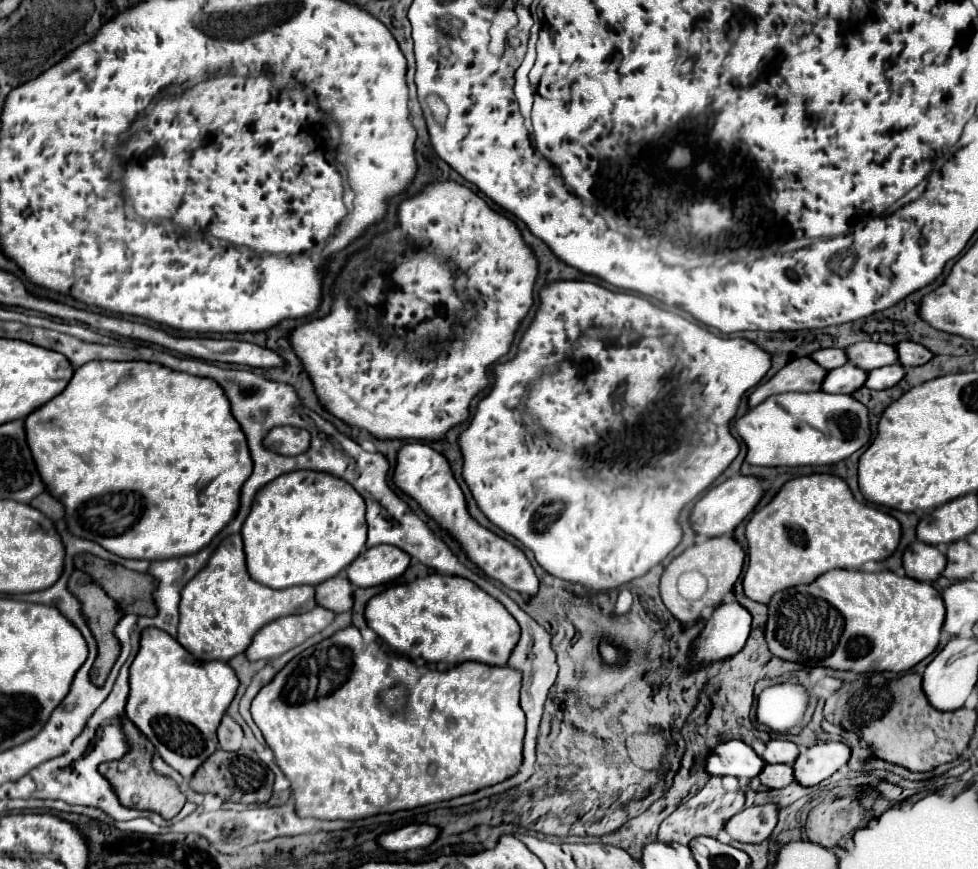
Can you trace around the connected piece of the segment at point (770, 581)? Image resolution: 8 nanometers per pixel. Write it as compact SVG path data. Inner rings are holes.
M811 474L789 480L765 508L753 514L745 534L749 540L749 566L743 576L745 596L755 602L769 604L775 592L797 584L811 584L829 570L859 570L865 562L881 562L889 558L899 546L901 524L893 516L857 502L841 478L833 474Z

